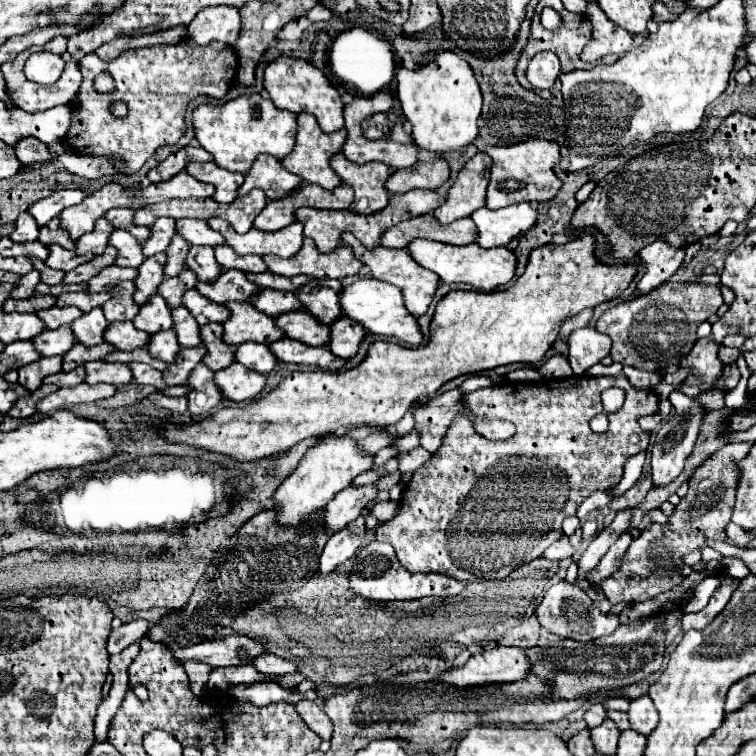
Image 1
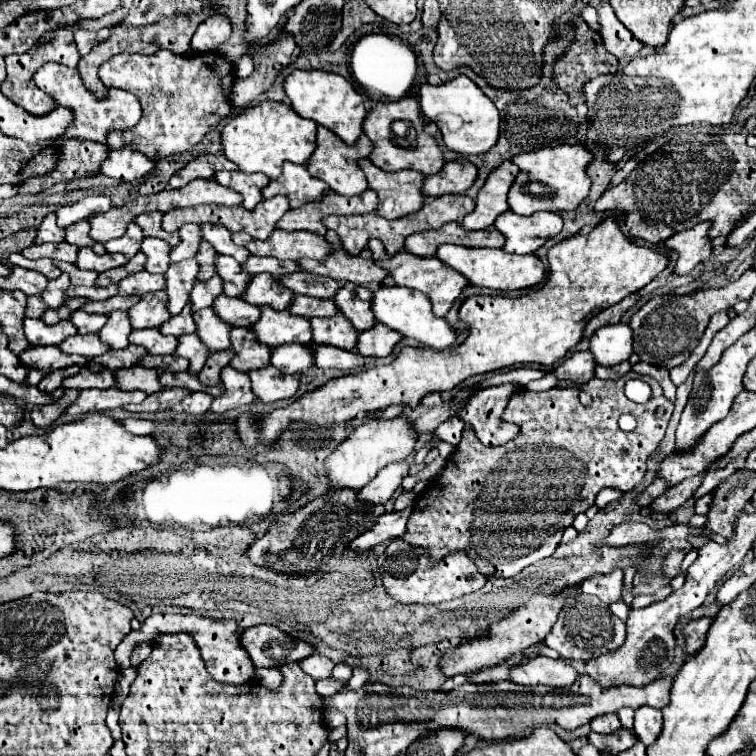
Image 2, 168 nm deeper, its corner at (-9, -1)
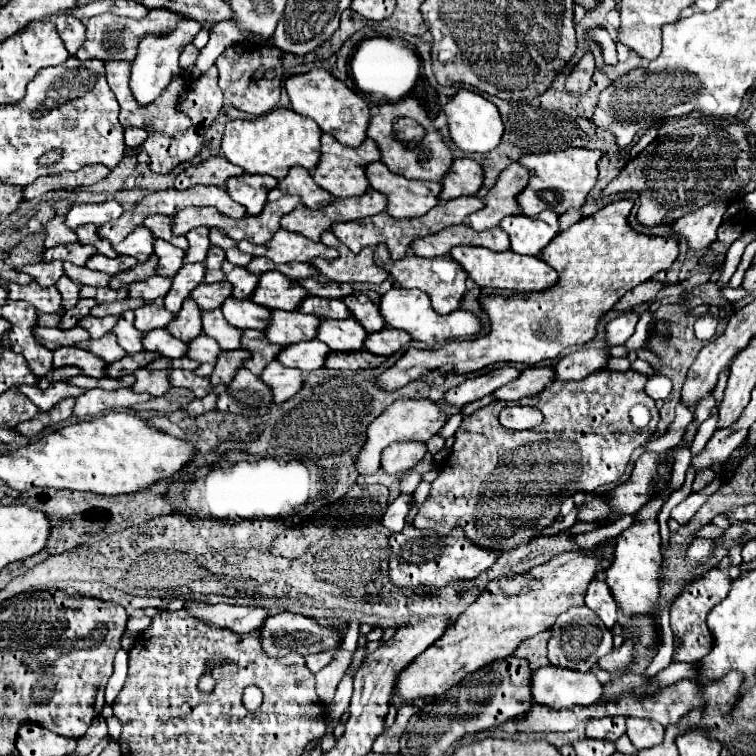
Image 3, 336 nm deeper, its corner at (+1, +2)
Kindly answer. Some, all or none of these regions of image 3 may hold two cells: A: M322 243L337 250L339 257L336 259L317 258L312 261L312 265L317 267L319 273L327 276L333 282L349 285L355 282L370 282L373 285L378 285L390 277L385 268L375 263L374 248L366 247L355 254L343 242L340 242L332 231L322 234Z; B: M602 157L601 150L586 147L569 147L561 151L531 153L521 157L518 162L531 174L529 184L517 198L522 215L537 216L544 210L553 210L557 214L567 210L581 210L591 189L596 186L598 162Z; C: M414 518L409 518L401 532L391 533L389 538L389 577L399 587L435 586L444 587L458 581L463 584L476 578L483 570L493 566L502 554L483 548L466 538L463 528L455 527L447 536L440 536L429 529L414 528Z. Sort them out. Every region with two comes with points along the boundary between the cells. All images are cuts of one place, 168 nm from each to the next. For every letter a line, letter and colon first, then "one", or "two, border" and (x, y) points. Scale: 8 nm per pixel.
A: one
B: one
C: one

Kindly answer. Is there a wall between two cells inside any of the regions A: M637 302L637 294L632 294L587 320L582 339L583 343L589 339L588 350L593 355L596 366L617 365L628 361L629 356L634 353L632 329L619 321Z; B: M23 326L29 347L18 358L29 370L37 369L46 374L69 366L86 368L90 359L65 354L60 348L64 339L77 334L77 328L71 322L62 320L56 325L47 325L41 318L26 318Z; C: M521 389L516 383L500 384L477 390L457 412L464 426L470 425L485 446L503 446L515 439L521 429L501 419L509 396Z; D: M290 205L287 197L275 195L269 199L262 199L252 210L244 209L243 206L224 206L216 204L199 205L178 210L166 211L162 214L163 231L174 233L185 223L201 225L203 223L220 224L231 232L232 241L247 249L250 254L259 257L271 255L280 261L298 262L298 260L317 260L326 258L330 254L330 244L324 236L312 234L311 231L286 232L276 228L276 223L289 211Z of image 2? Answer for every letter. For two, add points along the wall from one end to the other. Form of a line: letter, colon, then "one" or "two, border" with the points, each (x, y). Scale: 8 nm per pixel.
A: two, border (620, 322), (600, 326), (589, 338)
B: two, border (29, 346), (44, 345), (59, 346)
C: one
D: two, border (276, 228), (268, 237), (263, 239), (253, 238), (241, 230), (231, 232)

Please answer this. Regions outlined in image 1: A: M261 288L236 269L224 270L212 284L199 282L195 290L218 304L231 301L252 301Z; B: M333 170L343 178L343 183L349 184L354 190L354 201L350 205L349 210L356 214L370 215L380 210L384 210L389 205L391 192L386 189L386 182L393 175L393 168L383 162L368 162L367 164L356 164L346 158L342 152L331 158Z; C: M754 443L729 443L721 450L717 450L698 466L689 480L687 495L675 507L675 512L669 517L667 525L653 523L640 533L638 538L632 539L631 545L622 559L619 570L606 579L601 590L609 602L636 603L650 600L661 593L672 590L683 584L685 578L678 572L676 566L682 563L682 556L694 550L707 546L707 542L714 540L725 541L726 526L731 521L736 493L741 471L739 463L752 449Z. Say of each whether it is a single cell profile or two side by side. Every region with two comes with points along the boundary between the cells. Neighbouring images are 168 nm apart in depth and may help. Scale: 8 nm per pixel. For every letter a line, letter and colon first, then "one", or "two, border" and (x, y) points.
A: one
B: one
C: one

